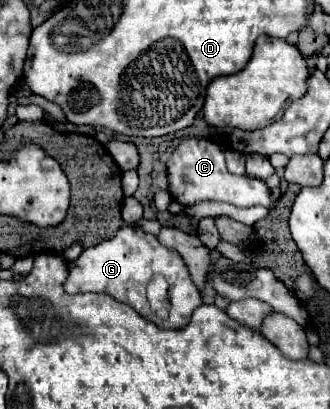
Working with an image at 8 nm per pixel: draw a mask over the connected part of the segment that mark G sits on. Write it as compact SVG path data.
M123 226L117 232L117 236L113 236L111 240L105 240L105 242L101 242L97 246L85 248L77 260L69 262L69 278L65 280L65 292L69 292L69 294L79 294L79 292L109 294L115 300L135 308L145 320L149 320L149 322L153 322L153 324L157 324L161 328L183 328L189 322L187 316L179 316L175 320L173 318L159 318L149 308L145 290L147 290L147 284L157 274L165 276L165 280L169 284L173 284L173 286L189 288L189 294L193 294L193 310L201 304L199 290L191 282L189 272L187 272L181 256L175 250L161 246L153 234L147 234L137 226Z

